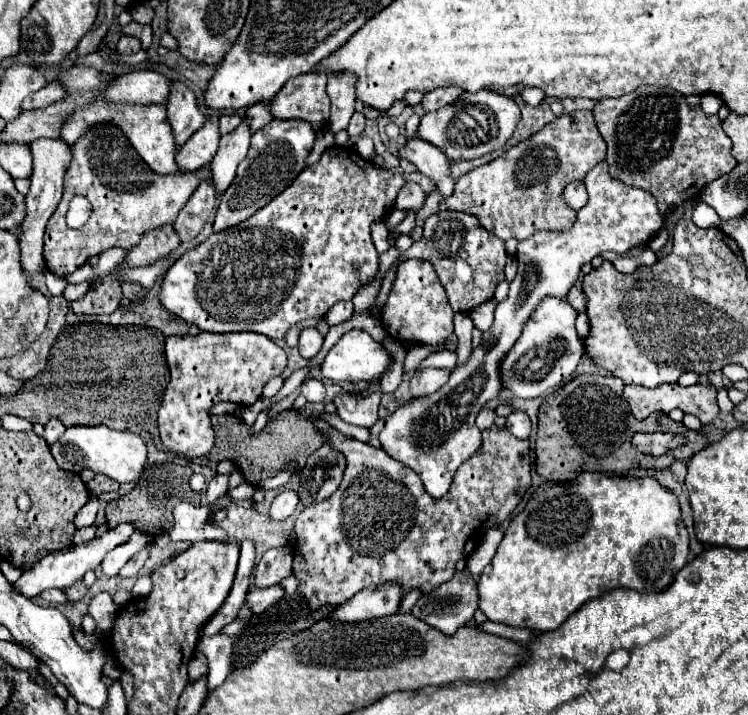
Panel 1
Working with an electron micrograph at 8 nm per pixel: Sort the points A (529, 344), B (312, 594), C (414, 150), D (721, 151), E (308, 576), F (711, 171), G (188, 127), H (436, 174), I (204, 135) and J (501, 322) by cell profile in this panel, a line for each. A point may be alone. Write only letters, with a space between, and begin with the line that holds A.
A
B E
C H
D F
G
I
J

